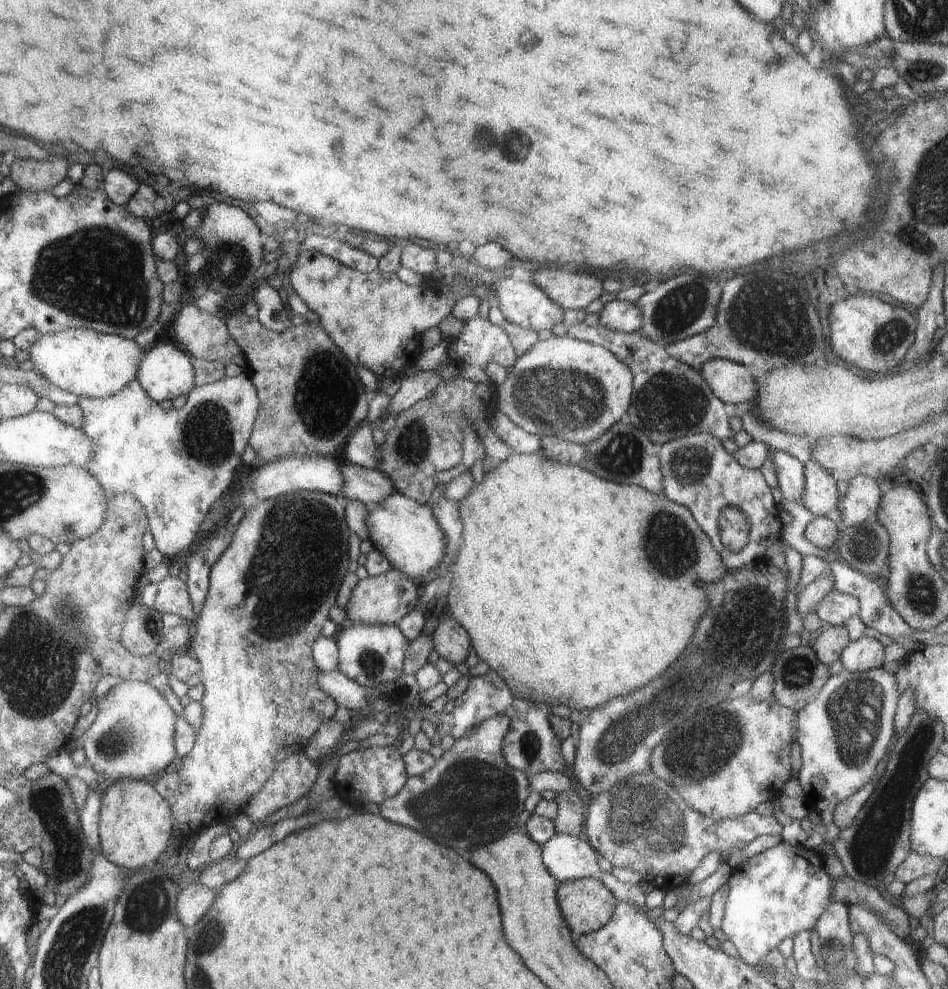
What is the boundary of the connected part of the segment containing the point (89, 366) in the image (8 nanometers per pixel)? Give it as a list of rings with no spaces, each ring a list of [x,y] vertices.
[[[72,327],[39,336],[27,350],[27,358],[33,363],[35,371],[60,390],[75,394],[78,398],[105,398],[119,392],[135,378],[144,353],[145,350],[139,349],[133,339]]]

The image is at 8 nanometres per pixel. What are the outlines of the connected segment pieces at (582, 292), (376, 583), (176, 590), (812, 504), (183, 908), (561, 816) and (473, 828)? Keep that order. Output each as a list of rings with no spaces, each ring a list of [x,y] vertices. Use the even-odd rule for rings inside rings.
[[[553,267],[536,270],[532,272],[532,279],[529,282],[539,288],[562,311],[584,309],[602,293],[602,277],[597,273],[579,270]]]
[[[397,569],[379,576],[367,576],[358,580],[344,606],[346,624],[397,624],[407,612],[416,606],[418,596],[414,581]]]
[[[167,576],[156,583],[156,594],[153,609],[161,614],[174,614],[181,619],[193,616],[193,608],[189,603],[187,584],[177,576]]]
[[[813,460],[804,464],[803,474],[803,508],[809,510],[813,519],[826,516],[840,501],[835,478]]]
[[[193,882],[183,890],[177,891],[173,912],[177,914],[183,926],[193,926],[211,906],[215,896],[217,896],[217,890],[211,890]]]
[[[564,790],[555,794],[556,815],[552,818],[555,833],[577,836],[583,827],[583,806],[575,790]]]
[[[495,715],[472,726],[435,759],[431,768],[408,777],[393,796],[378,805],[379,816],[409,826],[465,858],[471,846],[495,840],[515,828],[517,816],[524,810],[523,801],[532,790],[527,775],[512,769],[502,757],[501,741],[508,724],[507,716]]]

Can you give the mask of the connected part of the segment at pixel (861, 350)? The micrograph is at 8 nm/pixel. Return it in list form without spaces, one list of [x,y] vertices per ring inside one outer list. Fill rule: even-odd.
[[[847,296],[829,308],[829,342],[833,354],[836,354],[855,368],[865,372],[887,374],[903,359],[906,350],[914,341],[913,316],[905,309],[891,306],[876,297]]]

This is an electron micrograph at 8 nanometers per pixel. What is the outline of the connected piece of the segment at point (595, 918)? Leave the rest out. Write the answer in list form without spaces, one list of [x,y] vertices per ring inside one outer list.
[[[593,877],[566,880],[558,883],[556,899],[559,912],[574,940],[579,935],[601,928],[612,916],[616,898],[599,879]]]

